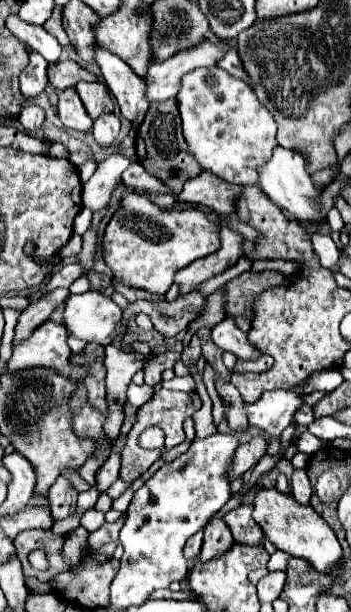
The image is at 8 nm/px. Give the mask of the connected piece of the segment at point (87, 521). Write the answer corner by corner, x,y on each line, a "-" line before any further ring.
87,510
81,518
81,526
87,530
97,530
99,526
103,526
103,522
105,522
103,512
97,512
97,510

